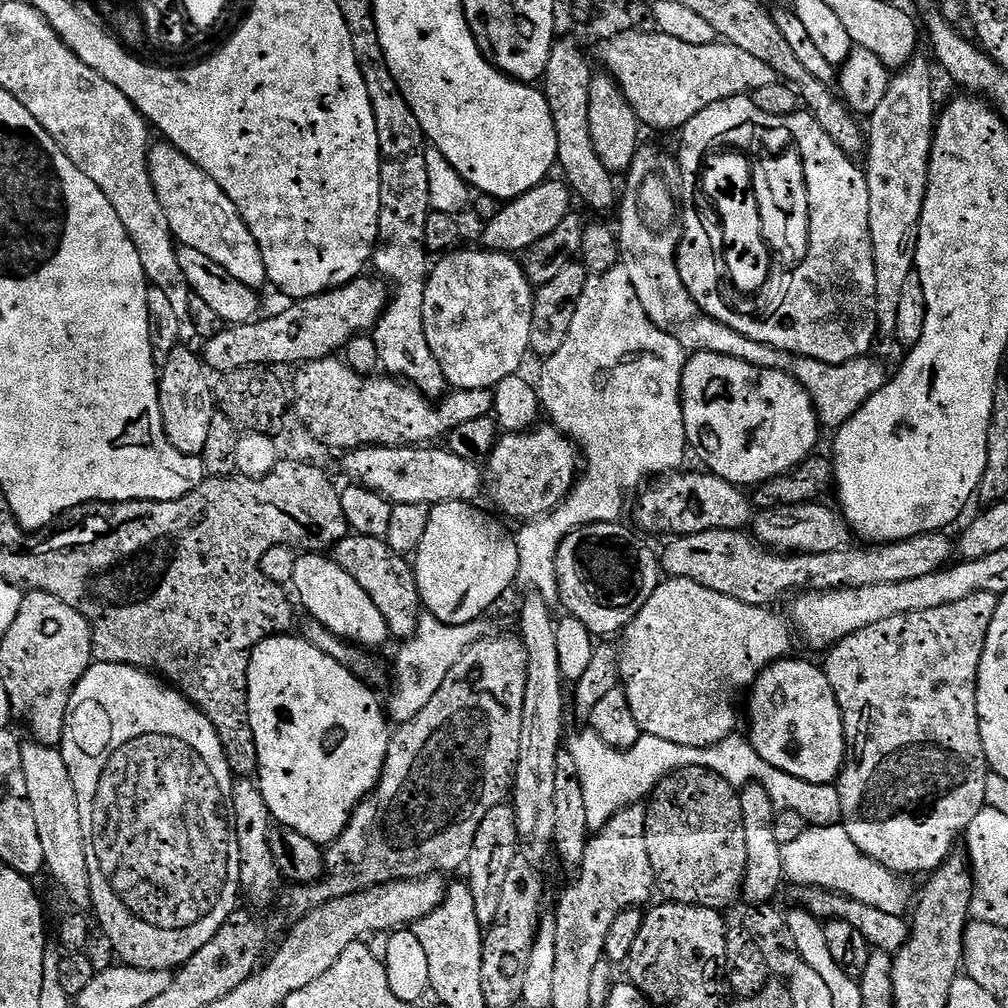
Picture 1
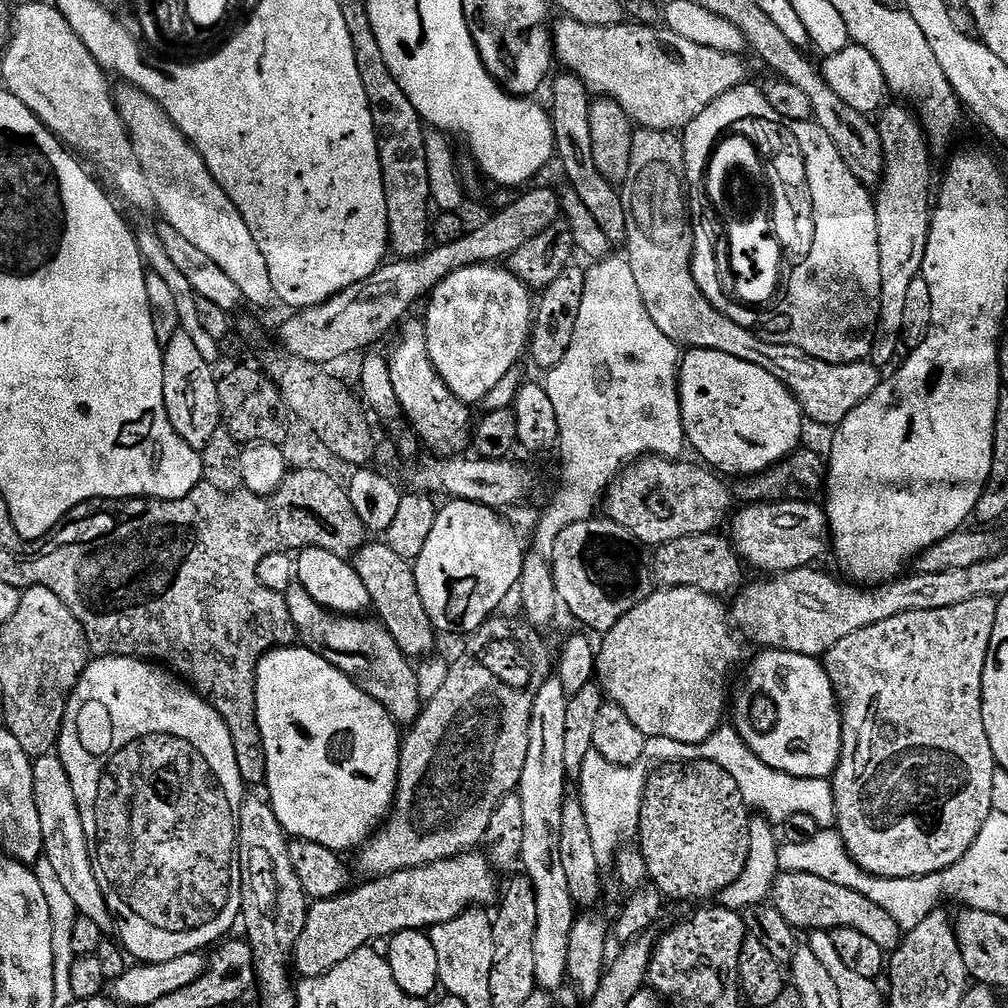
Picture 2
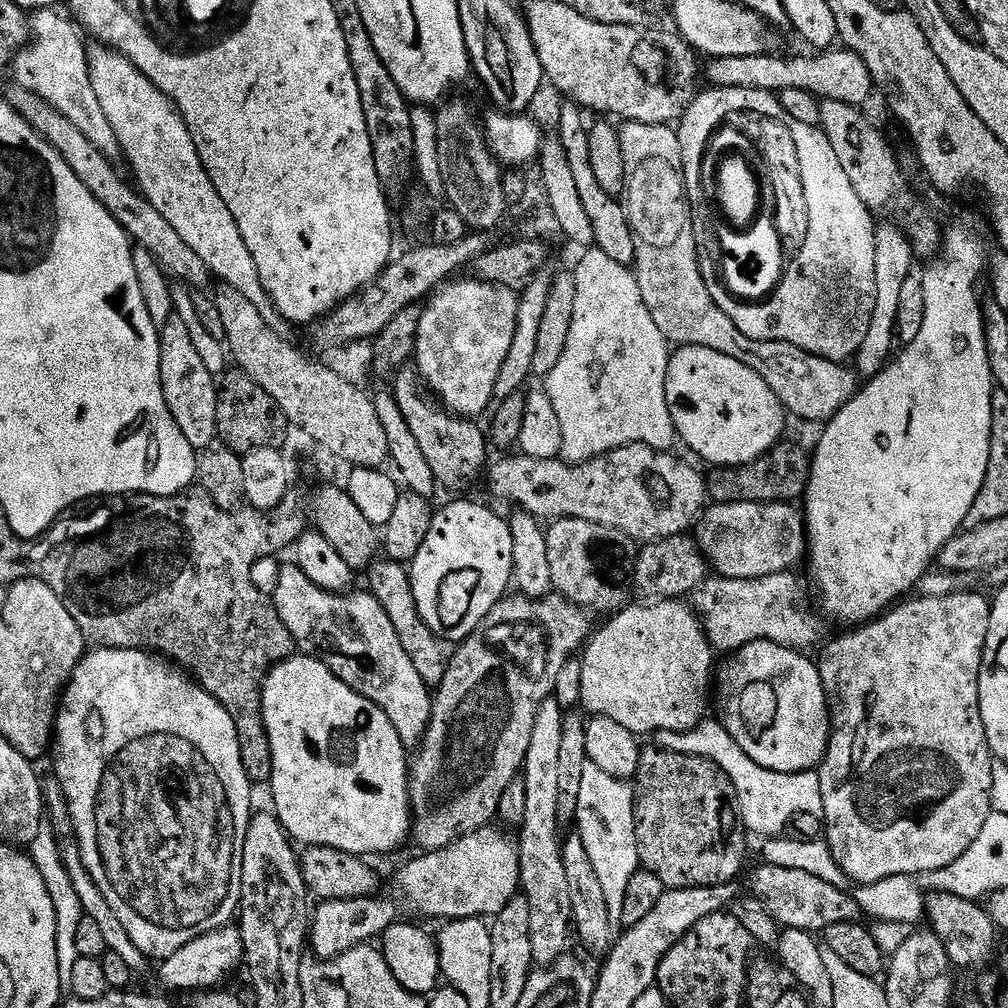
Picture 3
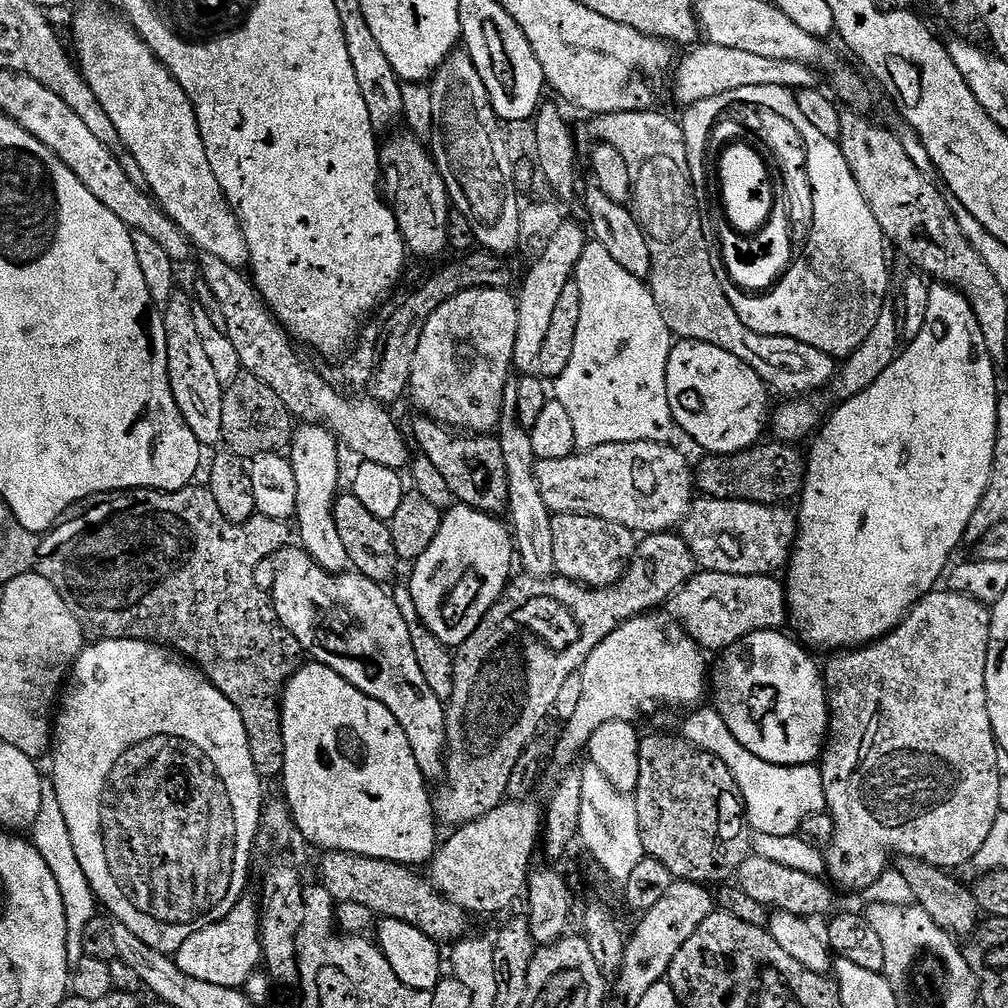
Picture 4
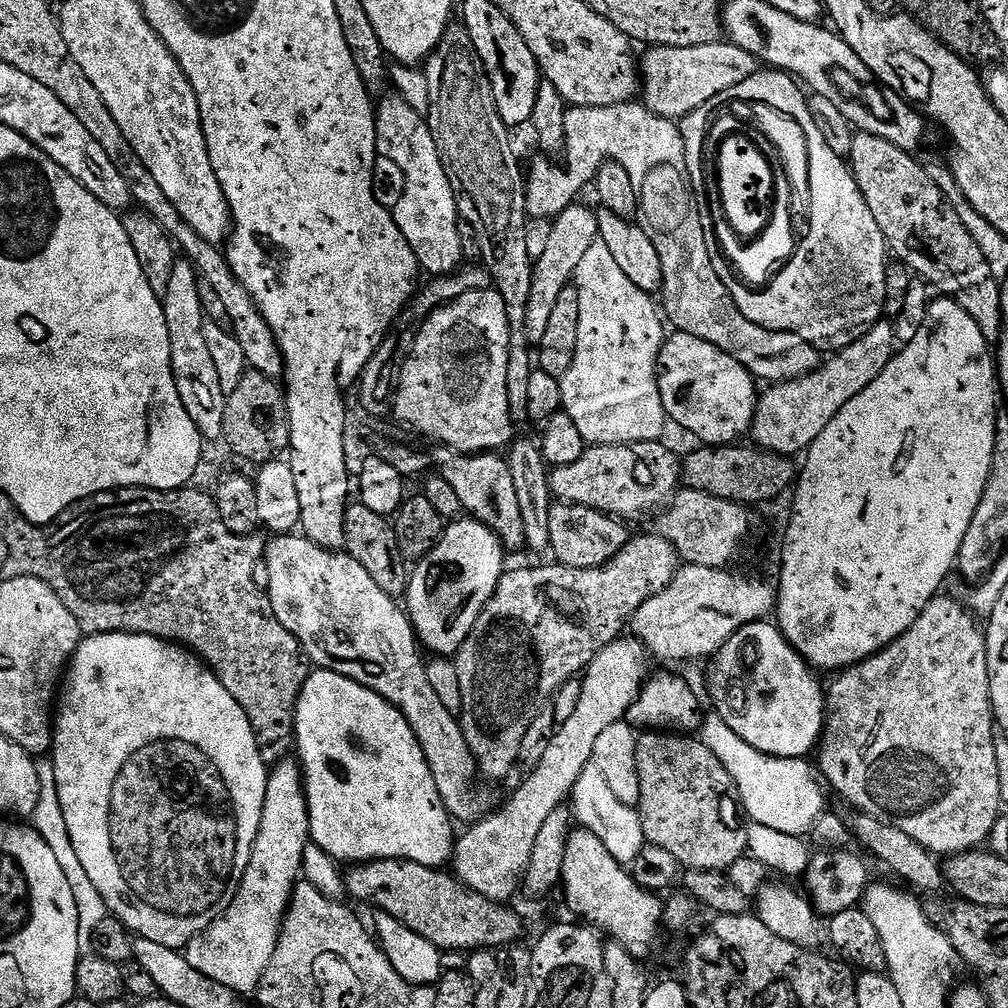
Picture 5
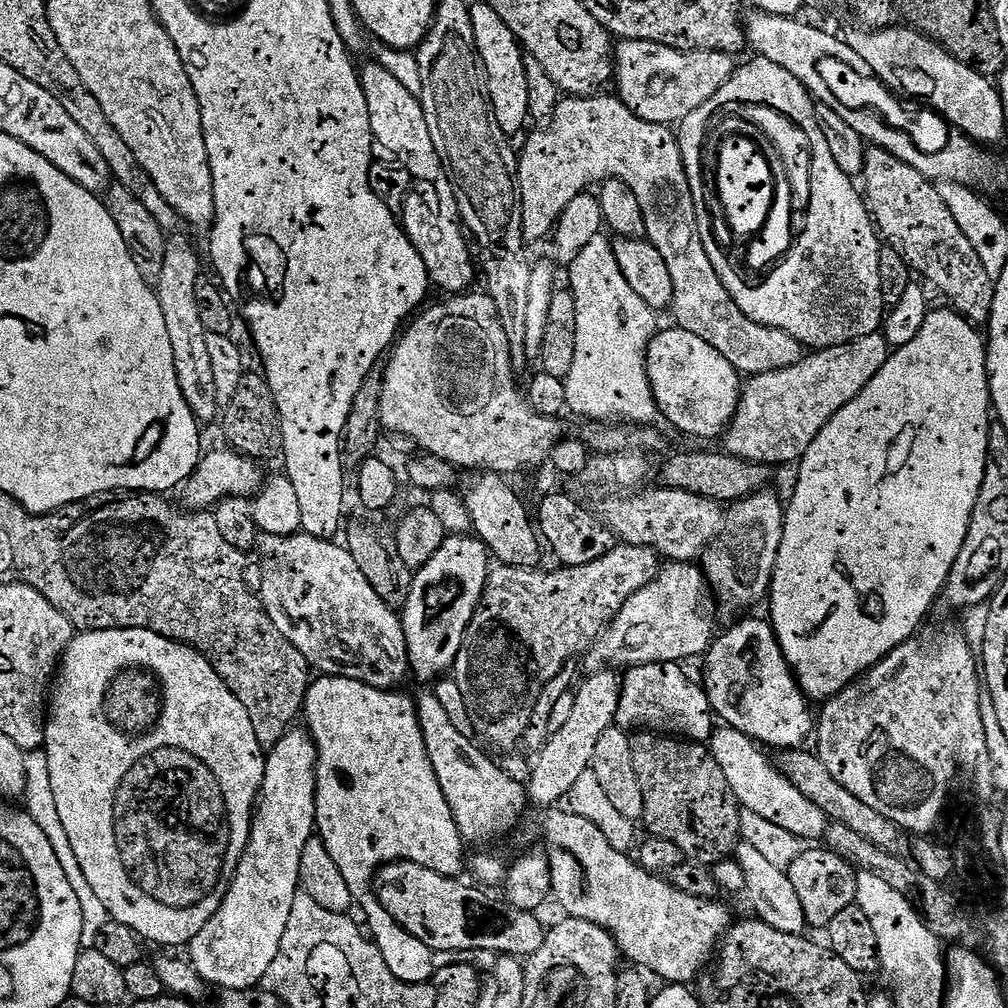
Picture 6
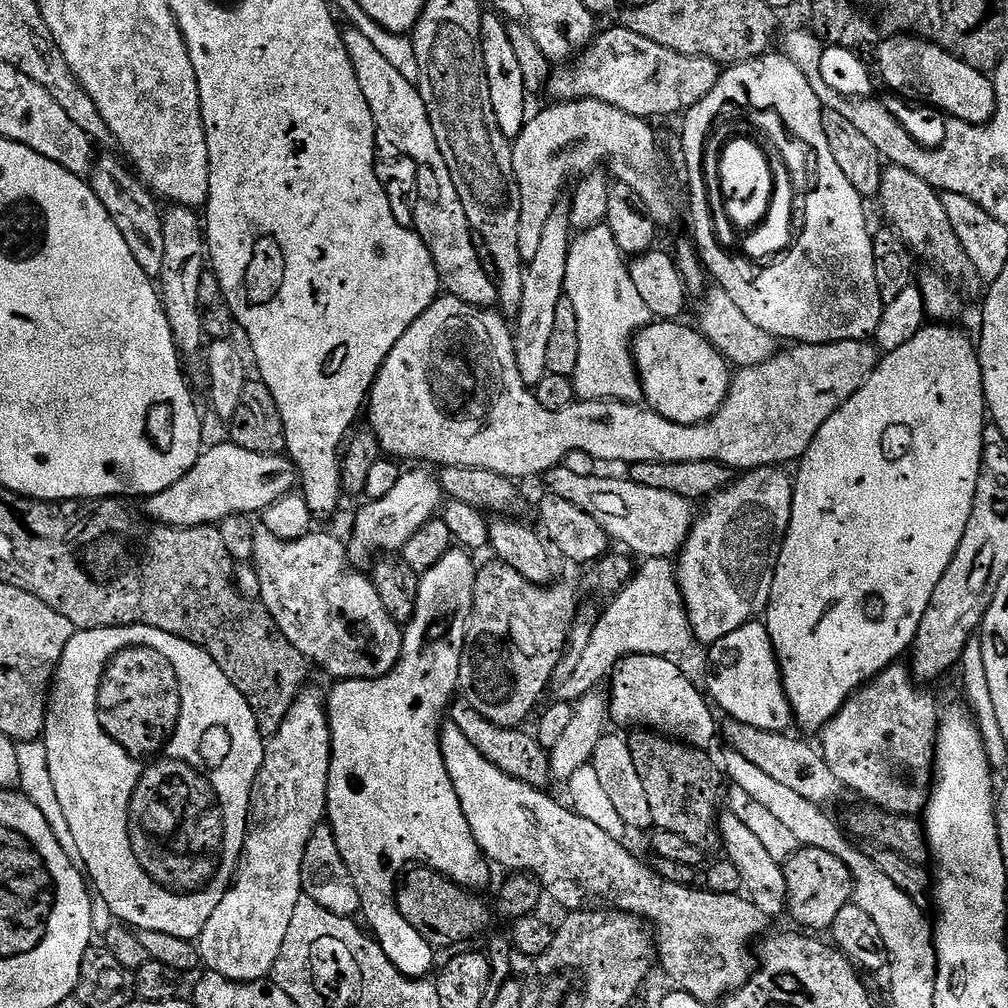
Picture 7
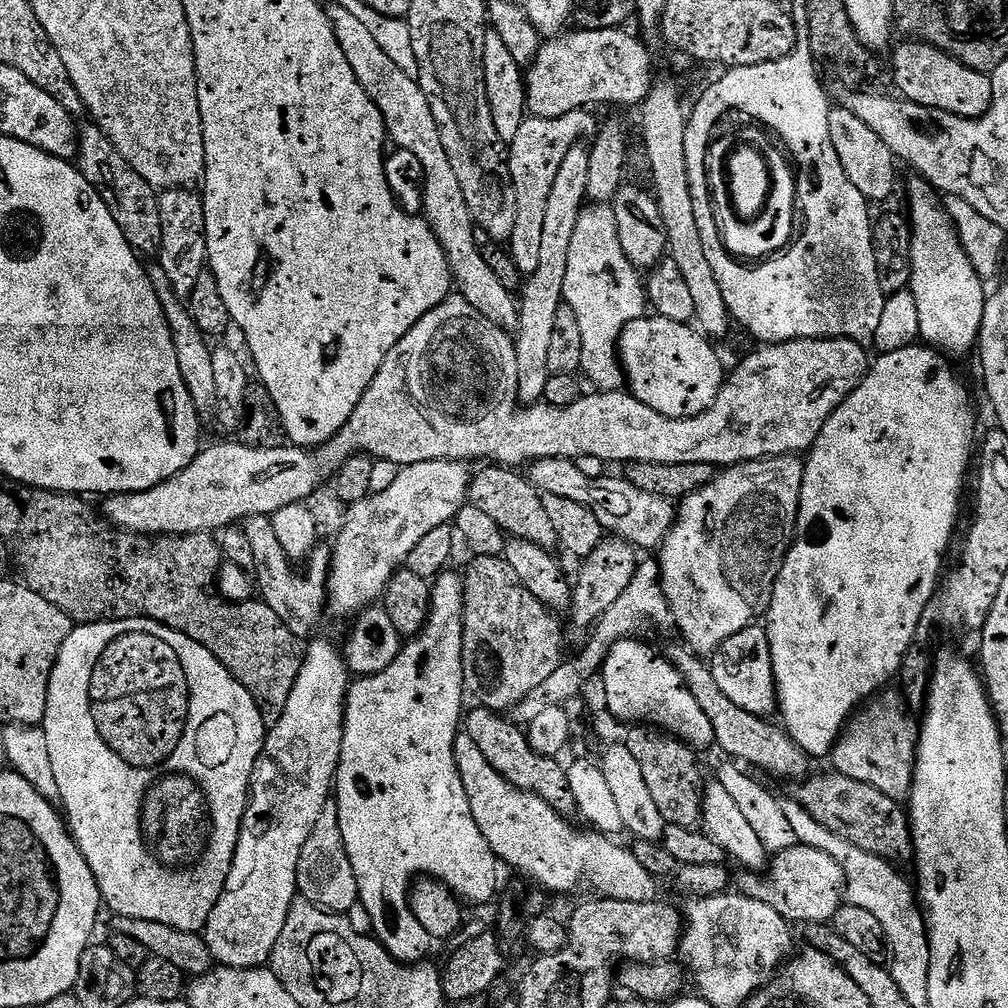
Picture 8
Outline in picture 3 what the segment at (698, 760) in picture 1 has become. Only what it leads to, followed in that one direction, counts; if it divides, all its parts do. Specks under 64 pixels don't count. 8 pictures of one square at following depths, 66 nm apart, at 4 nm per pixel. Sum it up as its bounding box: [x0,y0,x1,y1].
[575,719,824,930]

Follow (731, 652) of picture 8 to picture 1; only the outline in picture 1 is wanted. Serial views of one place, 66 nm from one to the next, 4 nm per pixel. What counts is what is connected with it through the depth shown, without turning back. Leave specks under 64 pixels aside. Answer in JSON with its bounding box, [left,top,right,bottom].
[747,660,844,784]

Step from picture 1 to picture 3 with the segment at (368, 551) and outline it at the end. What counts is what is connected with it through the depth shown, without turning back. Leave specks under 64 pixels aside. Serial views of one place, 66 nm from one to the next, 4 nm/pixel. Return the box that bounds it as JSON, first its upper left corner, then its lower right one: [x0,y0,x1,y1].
[367,558,449,686]

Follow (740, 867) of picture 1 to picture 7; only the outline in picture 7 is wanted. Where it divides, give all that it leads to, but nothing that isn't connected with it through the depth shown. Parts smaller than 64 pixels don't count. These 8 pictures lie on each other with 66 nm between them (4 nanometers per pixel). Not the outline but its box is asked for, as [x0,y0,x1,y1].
[626,730,722,850]

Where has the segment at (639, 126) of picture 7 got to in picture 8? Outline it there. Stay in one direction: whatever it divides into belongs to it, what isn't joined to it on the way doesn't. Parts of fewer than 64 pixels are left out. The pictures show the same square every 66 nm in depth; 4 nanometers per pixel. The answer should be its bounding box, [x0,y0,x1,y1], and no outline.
[508,111,592,274]

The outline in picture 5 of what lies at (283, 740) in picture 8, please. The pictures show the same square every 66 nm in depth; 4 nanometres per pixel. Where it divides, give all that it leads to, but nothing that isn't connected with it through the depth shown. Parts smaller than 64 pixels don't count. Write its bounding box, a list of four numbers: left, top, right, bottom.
[186,758,310,994]

